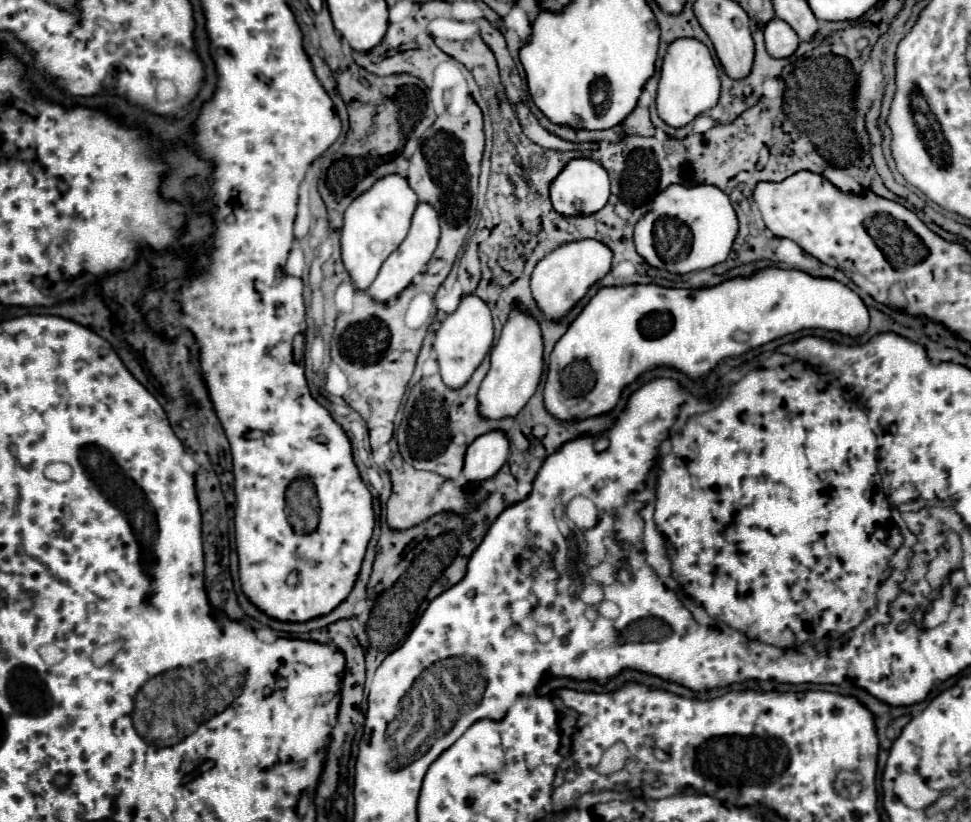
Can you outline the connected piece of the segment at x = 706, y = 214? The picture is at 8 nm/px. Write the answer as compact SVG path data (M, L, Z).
M674 184L654 198L654 208L636 224L634 244L644 262L652 268L688 274L724 262L736 234L736 212L720 188Z

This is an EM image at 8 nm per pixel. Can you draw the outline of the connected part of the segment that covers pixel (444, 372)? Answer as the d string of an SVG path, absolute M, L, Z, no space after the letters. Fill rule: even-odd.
M464 296L458 310L444 318L434 340L434 352L440 364L440 376L444 384L452 390L464 386L470 380L470 374L474 374L474 370L488 354L492 340L494 340L494 326L492 326L490 308L478 296Z

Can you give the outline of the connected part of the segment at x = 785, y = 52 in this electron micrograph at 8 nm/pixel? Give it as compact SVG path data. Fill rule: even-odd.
M778 18L766 24L764 38L766 38L766 50L772 58L788 58L796 52L800 44L800 38L794 34L794 30Z

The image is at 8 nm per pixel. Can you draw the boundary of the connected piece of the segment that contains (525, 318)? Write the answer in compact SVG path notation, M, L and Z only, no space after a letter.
M514 308L508 322L504 324L498 344L490 352L490 372L486 374L478 390L478 410L482 410L486 418L494 420L516 416L536 392L542 378L542 370L544 360L540 326L522 308Z

